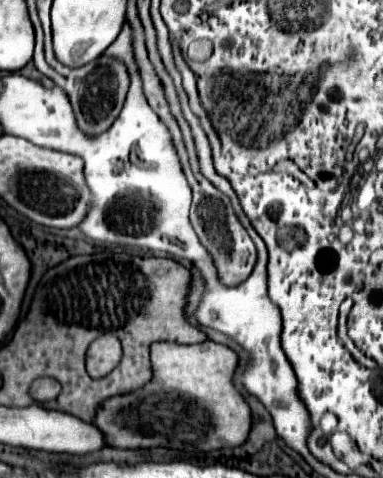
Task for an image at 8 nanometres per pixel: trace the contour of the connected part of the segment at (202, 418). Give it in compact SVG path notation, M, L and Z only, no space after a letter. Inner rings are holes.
M156 342L150 348L154 378L144 388L108 398L100 404L94 424L116 448L174 448L220 450L242 446L252 430L252 414L234 386L238 354L216 342L174 344ZM204 404L204 406L198 406Z

